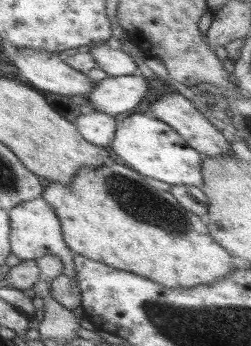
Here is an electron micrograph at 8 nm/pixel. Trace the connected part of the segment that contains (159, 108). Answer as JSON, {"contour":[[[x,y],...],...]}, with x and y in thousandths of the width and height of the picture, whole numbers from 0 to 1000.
{"contour":[[[653,272],[618,289],[602,301],[602,332],[685,367],[805,454],[880,454],[932,442],[920,434],[924,413],[904,410],[813,327],[721,272]]]}

